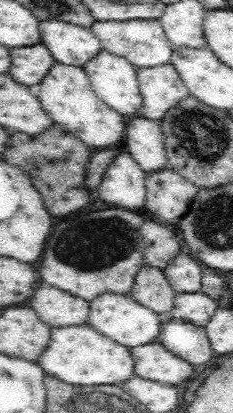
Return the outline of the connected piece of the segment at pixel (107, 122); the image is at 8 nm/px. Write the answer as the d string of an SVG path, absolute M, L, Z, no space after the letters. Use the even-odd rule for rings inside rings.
M55 62L46 76L29 89L36 95L42 108L53 122L61 124L77 140L82 140L83 144L94 147L96 150L121 145L126 118L98 98L83 68Z

